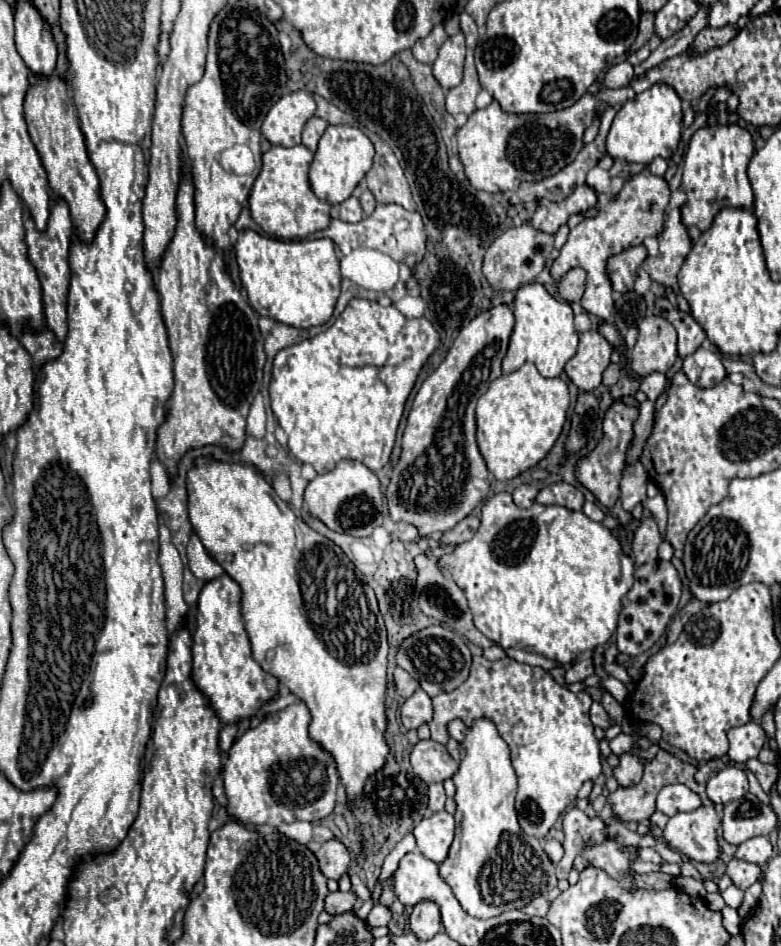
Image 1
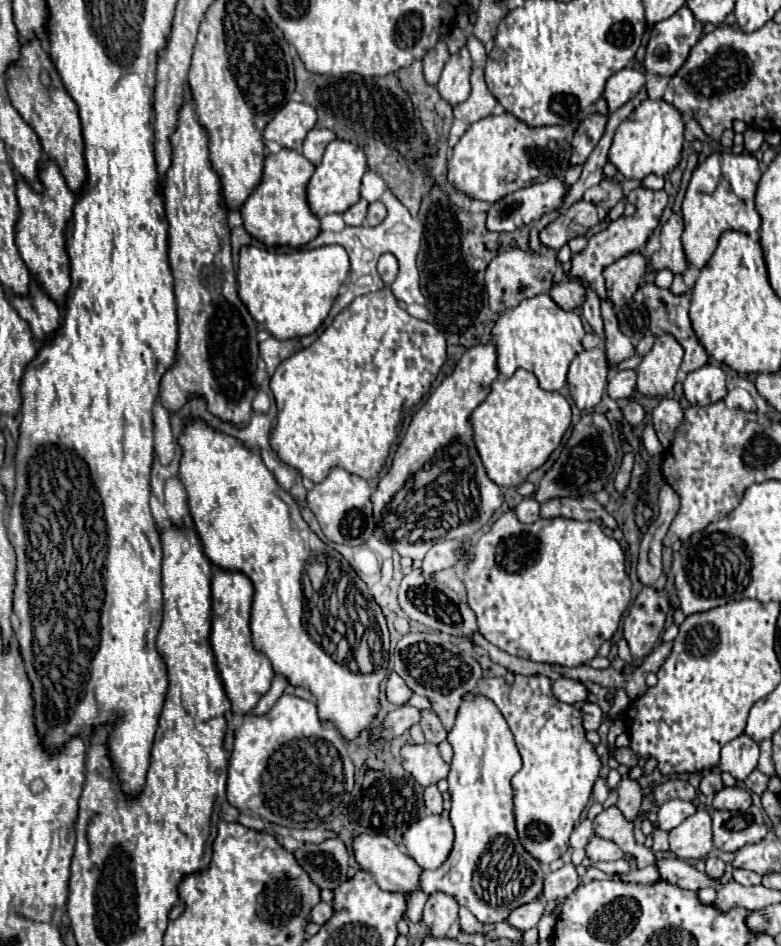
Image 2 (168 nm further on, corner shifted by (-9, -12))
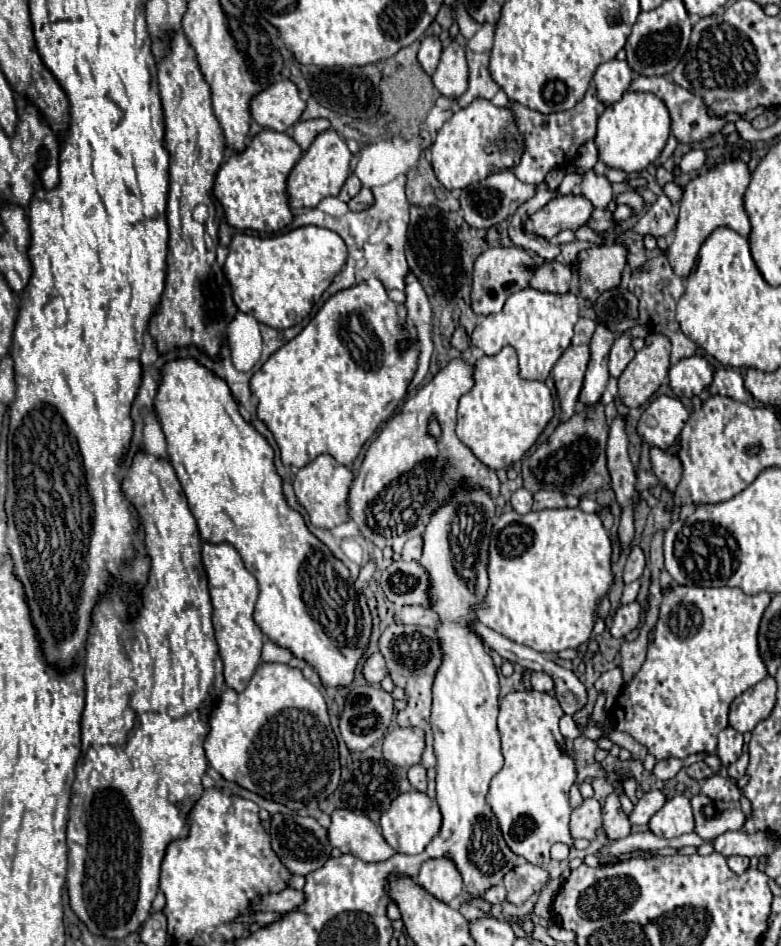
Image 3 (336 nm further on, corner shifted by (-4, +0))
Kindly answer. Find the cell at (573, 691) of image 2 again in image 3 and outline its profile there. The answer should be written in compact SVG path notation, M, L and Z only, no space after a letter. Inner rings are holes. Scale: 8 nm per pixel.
M531 672L531 688L537 692L553 692L553 680L545 678L545 672Z

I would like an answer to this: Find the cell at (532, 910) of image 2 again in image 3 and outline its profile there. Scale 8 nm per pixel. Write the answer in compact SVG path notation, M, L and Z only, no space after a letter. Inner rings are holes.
M495 884L495 886L491 886L491 888L483 894L483 898L485 898L487 902L491 902L491 904L505 902L505 888L503 888L503 884Z

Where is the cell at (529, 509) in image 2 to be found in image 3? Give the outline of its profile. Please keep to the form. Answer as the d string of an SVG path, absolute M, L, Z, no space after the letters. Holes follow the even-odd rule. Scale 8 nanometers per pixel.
M519 488L519 490L515 490L513 492L513 496L511 496L511 506L513 506L513 510L515 512L519 512L519 514L527 514L527 512L531 512L531 504L533 504L533 496L531 496L531 492L529 490L525 490L525 488Z

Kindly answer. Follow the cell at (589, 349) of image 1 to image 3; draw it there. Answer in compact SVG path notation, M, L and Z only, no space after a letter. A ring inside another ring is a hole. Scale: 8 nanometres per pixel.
M569 346L551 370L557 398L561 402L559 422L567 422L575 414L577 396L583 388L583 376L589 362L589 346Z

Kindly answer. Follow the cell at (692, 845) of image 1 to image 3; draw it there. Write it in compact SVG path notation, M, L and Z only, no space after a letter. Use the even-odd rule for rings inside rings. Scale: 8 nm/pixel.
M675 794L649 820L649 830L659 838L677 838L693 832L693 810L689 798Z

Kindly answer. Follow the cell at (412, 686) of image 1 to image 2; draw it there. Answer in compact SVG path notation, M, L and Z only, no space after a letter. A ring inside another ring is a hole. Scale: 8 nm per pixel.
M392 672L388 678L386 698L396 706L404 706L412 698L412 690L406 686L406 682L396 672Z

